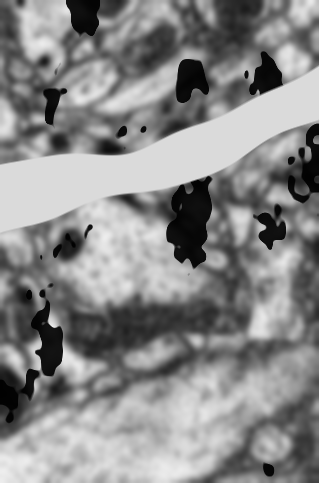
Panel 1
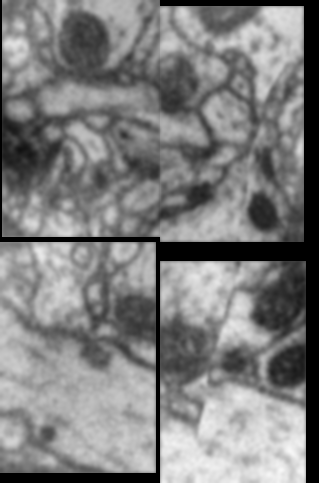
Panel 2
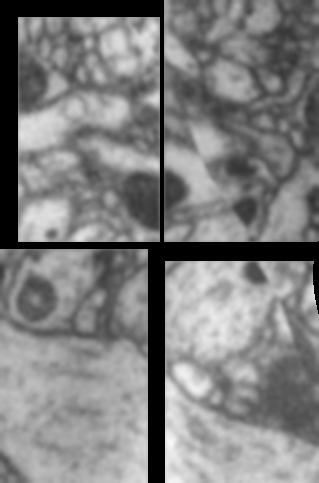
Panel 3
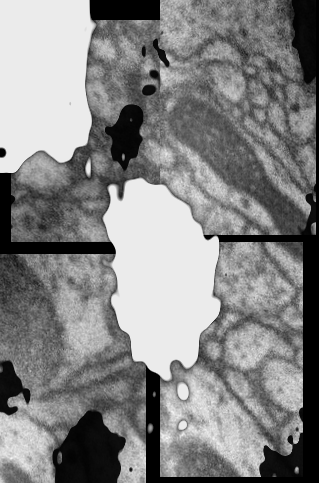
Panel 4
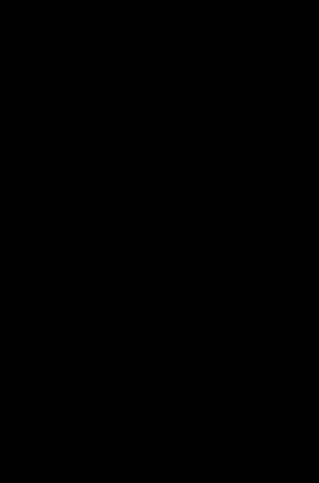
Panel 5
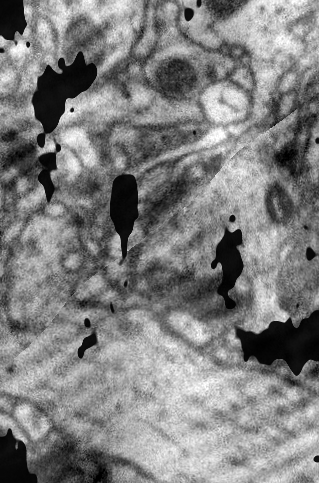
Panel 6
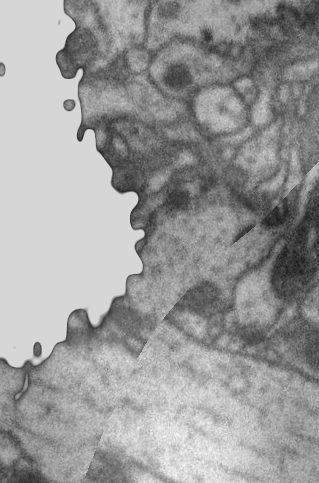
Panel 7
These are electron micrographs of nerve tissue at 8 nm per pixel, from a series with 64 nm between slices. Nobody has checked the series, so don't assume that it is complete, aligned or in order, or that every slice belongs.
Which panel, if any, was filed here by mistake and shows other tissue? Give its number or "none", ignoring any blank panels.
4

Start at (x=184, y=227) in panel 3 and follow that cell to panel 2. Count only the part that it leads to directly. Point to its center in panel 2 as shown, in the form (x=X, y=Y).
(x=124, y=248)

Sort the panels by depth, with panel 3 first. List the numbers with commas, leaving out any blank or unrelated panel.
3, 7, 6, 2, 1

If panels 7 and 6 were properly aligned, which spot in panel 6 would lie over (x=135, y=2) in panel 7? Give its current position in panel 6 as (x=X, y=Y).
(x=134, y=0)

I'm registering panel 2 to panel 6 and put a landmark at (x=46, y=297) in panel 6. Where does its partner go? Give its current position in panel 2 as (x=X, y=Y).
(x=63, y=289)

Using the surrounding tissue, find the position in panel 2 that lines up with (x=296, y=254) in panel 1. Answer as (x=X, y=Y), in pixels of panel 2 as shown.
(x=40, y=246)

